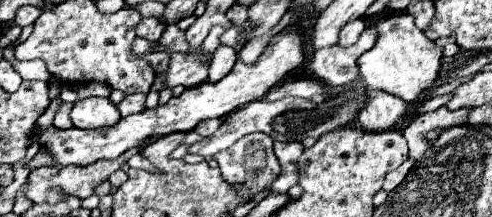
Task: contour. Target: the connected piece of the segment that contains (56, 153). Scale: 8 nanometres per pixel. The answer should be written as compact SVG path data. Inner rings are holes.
M286 27L270 41L270 45L264 49L264 53L258 57L256 63L252 63L252 65L236 63L234 69L218 83L202 83L202 85L184 89L182 95L172 97L166 105L160 105L156 109L144 109L140 113L122 117L112 127L100 127L100 129L72 127L66 131L48 127L40 135L40 145L50 149L50 155L60 165L90 165L98 159L116 159L128 149L142 147L152 137L166 137L176 131L188 133L204 119L224 117L224 115L236 111L238 107L264 97L270 87L274 87L288 71L296 69L304 61L302 41L304 41L304 37L300 35L298 27Z

